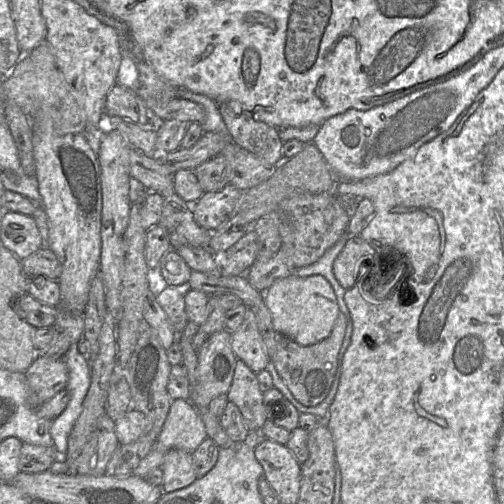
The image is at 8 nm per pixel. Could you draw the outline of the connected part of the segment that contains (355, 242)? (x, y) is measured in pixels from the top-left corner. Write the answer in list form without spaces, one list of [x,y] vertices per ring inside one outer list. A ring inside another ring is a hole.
[[[349,236],[333,263],[333,272],[339,284],[345,290],[353,287],[356,283],[356,270],[359,272],[362,263],[367,265],[376,256],[376,251],[361,236]]]

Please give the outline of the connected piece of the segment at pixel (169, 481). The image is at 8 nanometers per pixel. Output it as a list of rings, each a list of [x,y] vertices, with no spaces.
[[[170,450],[166,453],[162,465],[162,491],[174,492],[191,485],[196,479],[192,454],[181,450]]]

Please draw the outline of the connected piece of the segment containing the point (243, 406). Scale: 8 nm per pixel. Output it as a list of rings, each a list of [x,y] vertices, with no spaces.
[[[240,359],[236,363],[227,398],[229,402],[239,408],[244,424],[249,431],[261,429],[267,421],[263,393],[259,388],[257,373]]]

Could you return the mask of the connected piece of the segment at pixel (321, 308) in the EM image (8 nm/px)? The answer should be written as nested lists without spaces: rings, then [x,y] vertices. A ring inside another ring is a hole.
[[[293,273],[277,279],[264,293],[264,302],[271,313],[274,329],[302,346],[328,337],[340,314],[331,284],[319,274],[300,277]]]

